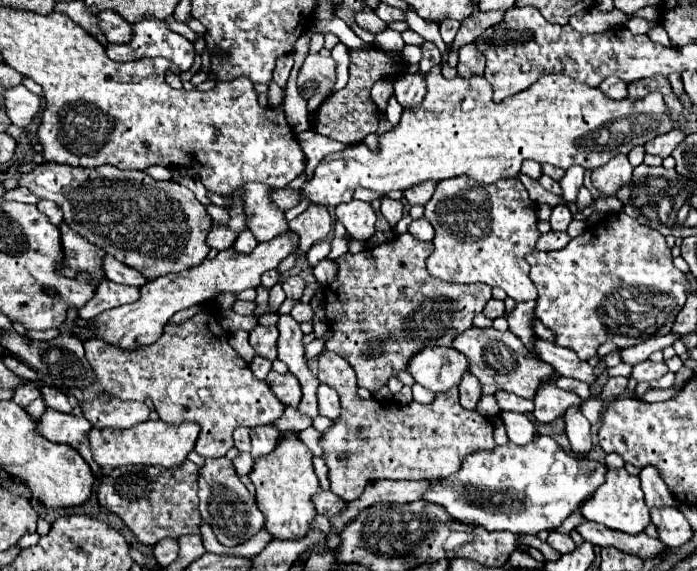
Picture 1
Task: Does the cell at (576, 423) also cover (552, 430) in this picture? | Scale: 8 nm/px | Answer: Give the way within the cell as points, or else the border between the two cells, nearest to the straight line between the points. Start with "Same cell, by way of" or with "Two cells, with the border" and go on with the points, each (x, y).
Two cells, with the border (563, 416), (566, 425), (565, 433), (569, 438), (570, 448), (574, 451), (574, 454)

